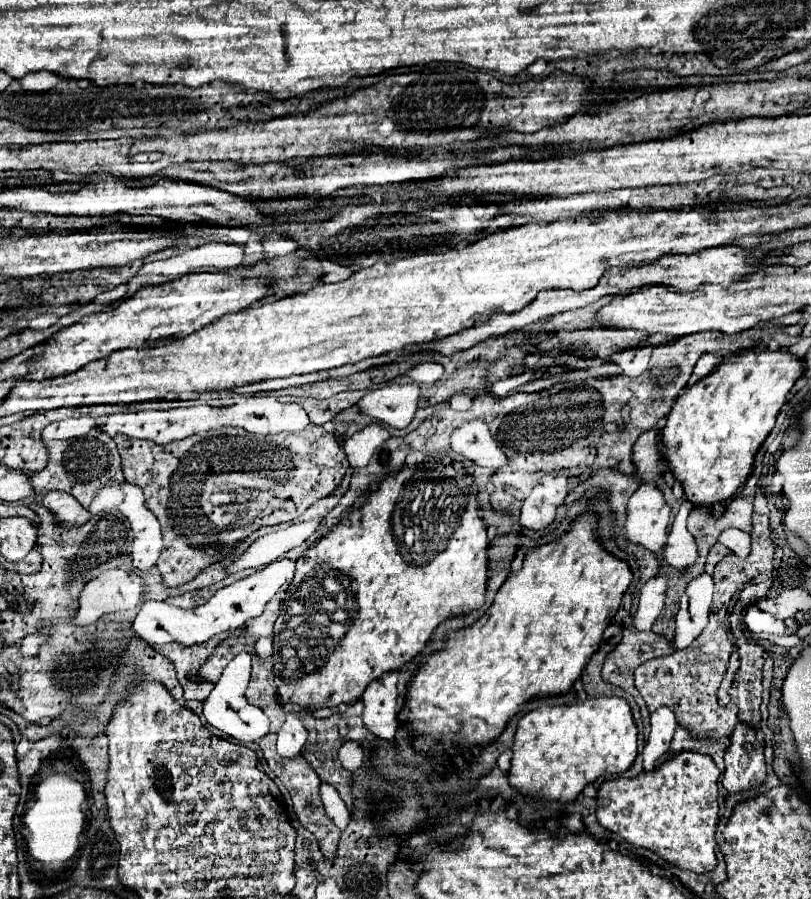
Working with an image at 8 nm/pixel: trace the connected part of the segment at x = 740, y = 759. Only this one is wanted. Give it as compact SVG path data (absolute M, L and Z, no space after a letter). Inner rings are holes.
M738 725L730 737L730 747L724 755L726 771L722 785L728 793L756 789L766 779L764 749L756 739L756 731L748 725Z

